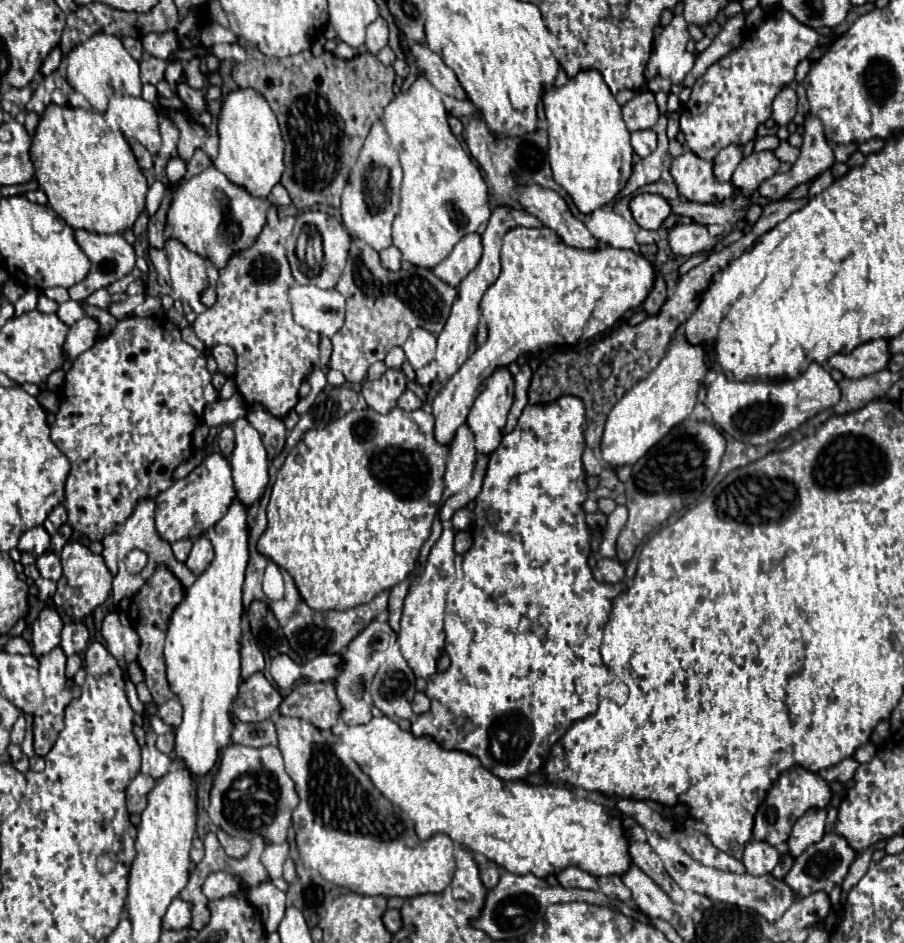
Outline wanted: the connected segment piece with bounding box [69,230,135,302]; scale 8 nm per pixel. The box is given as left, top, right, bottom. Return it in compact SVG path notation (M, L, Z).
M75 230L75 240L81 246L81 250L87 254L87 258L91 260L89 276L81 284L75 284L73 288L69 288L69 296L75 302L83 302L91 292L113 284L115 280L123 278L125 274L129 274L135 268L135 250L125 242L125 238L121 234L107 236L107 234L87 232L87 230Z

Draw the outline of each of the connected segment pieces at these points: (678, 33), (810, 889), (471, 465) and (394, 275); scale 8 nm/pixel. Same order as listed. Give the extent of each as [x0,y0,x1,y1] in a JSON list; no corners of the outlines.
[[655,16,695,84],[785,832,857,898],[445,424,477,494],[329,238,457,384]]

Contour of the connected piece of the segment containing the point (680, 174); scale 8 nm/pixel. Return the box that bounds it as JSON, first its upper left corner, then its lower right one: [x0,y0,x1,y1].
[671,150,733,202]

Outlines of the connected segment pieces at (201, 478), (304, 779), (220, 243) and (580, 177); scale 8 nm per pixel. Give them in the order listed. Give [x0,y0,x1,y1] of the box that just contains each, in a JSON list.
[[155,454,235,542],[277,716,453,896],[167,166,269,268],[543,70,633,214]]

